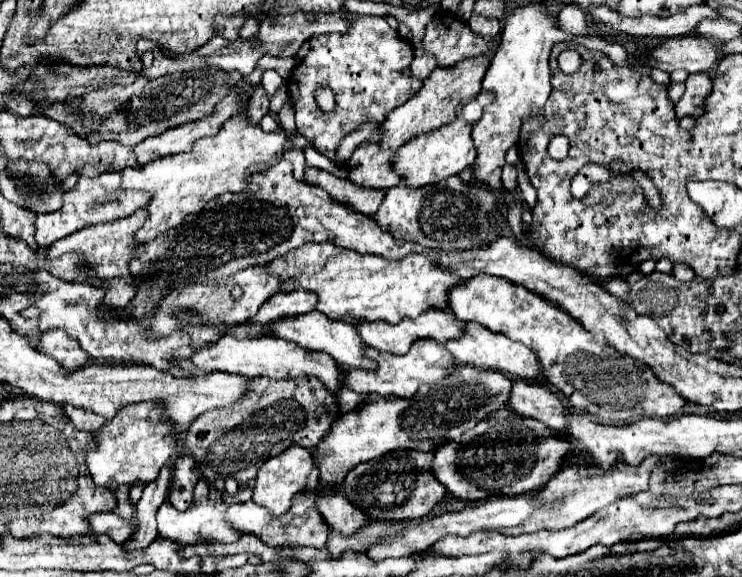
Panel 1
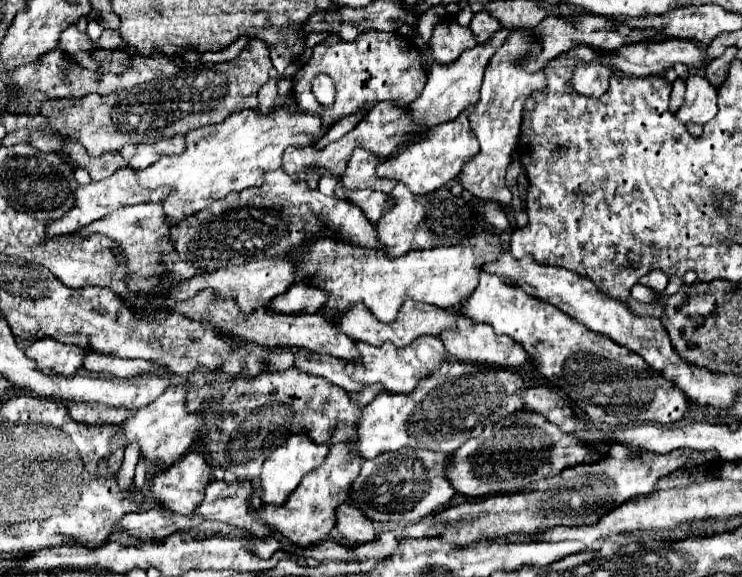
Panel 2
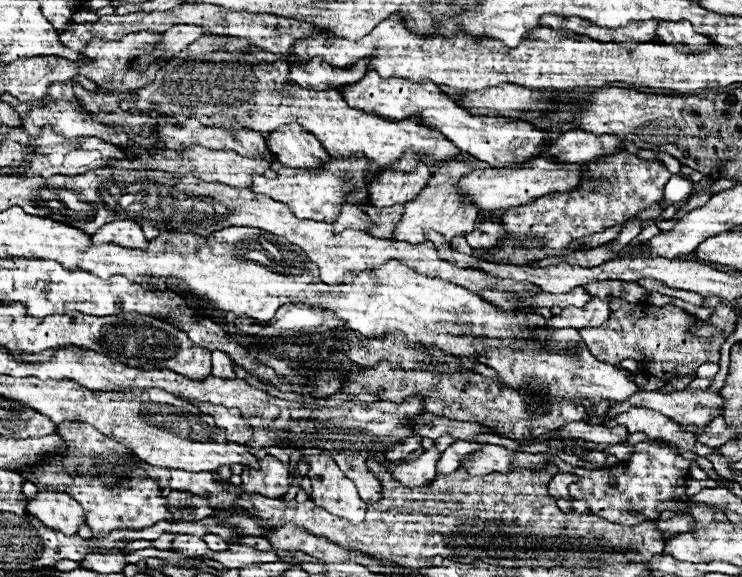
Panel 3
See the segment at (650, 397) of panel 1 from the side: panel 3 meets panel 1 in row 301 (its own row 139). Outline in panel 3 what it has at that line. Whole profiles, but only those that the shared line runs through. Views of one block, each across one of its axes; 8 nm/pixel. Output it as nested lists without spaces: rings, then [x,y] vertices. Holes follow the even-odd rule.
[[[370,70],[360,82],[340,88],[340,92],[352,108],[360,108],[368,114],[378,114],[390,120],[406,120],[414,116],[420,126],[442,132],[456,148],[482,162],[488,162],[494,168],[528,162],[540,156],[544,152],[544,144],[548,142],[548,136],[528,122],[470,114],[430,80],[412,82],[408,78],[380,78],[374,70]]]

